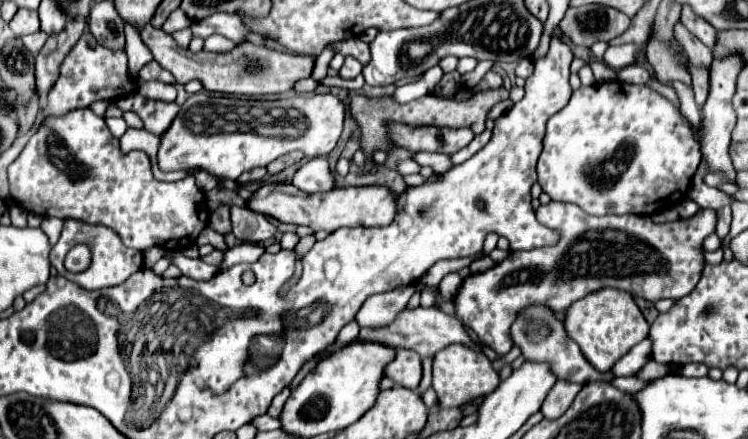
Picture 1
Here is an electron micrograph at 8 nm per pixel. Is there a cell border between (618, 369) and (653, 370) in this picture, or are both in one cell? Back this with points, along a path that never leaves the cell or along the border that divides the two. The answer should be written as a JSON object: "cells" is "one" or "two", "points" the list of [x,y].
{"cells":"two","points":[[636,376],[636,374],[643,368],[643,366],[648,361],[650,361],[651,357]]}

